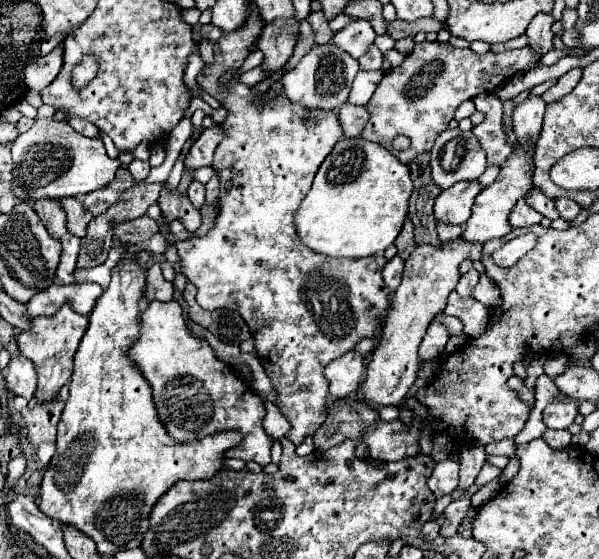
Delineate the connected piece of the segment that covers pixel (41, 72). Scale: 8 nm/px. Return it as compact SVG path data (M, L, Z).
M59 45L49 55L37 57L25 67L25 85L31 91L37 93L43 91L59 75L61 65L63 65L63 47Z

